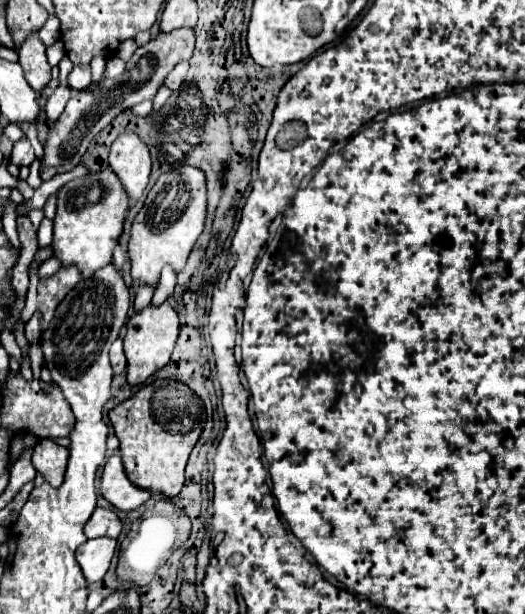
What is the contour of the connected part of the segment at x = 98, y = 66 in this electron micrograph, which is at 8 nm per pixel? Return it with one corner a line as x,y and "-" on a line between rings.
96,56
90,63
92,69
92,80
100,81
106,68
106,60
101,56

